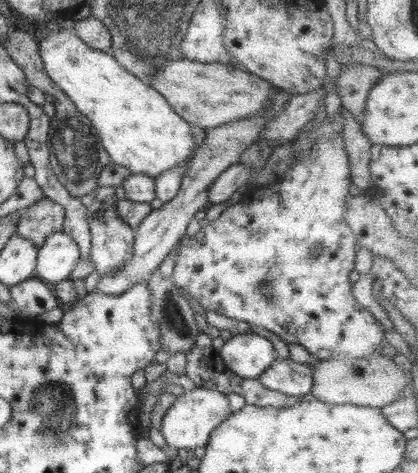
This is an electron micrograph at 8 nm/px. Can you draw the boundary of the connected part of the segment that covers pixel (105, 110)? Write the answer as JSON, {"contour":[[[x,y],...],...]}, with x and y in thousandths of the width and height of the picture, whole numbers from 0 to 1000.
{"contour":[[[148,59],[100,78],[93,101],[115,161],[220,258],[273,349],[299,351],[313,368],[368,376],[455,338],[467,309],[457,262],[426,245],[368,184],[306,152],[266,112],[215,101],[179,68]]]}

